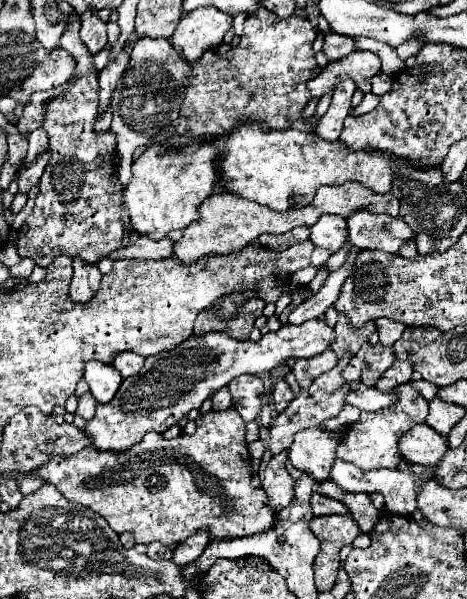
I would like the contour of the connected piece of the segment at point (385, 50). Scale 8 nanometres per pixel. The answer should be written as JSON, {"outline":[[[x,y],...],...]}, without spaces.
{"outline":[[[356,37],[354,41],[356,41],[356,45],[360,49],[368,49],[368,51],[372,51],[372,53],[376,53],[380,57],[380,61],[382,61],[380,73],[388,76],[396,76],[396,74],[402,73],[406,69],[404,61],[384,41],[374,41],[374,39],[366,39],[366,37],[364,39],[362,37]]]}

